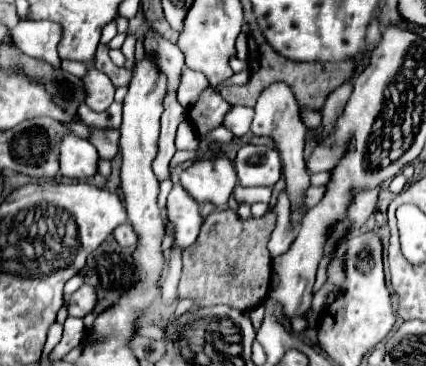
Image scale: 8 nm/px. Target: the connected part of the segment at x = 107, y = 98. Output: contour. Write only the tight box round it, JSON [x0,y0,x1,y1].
[84,70,114,112]

